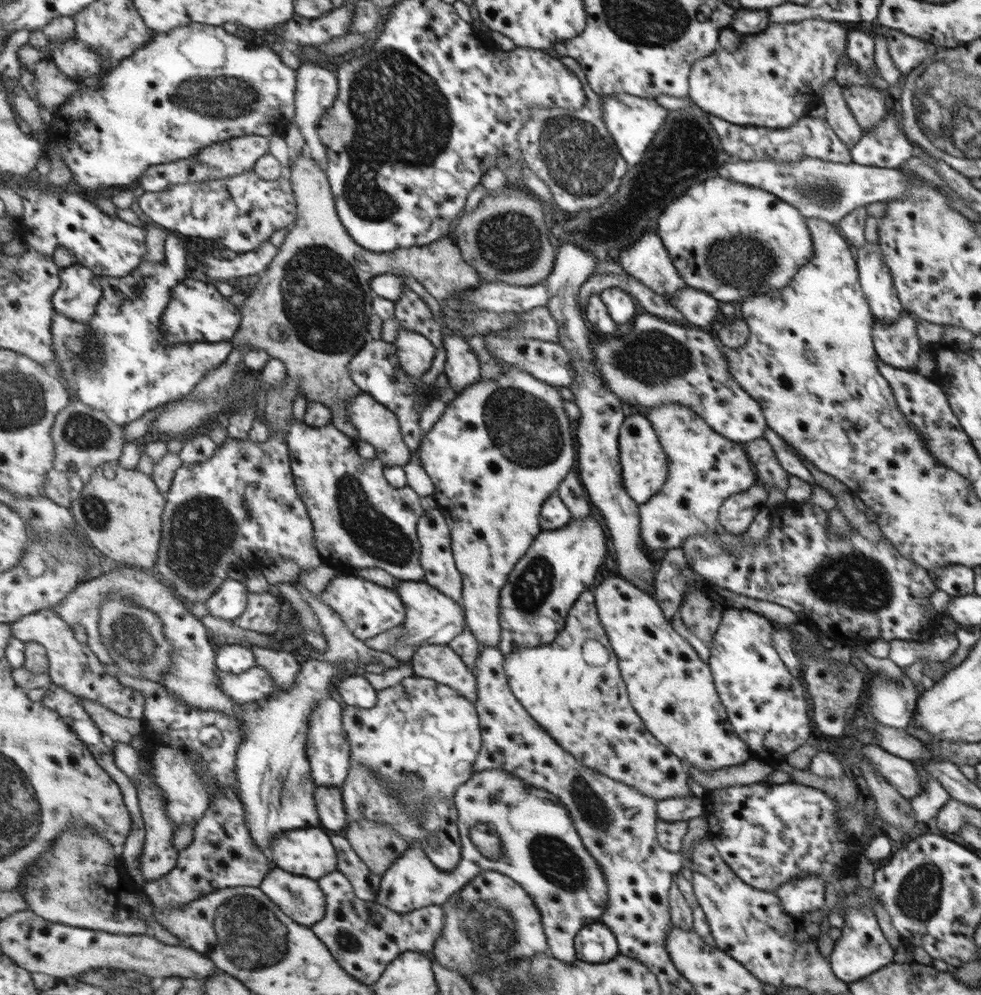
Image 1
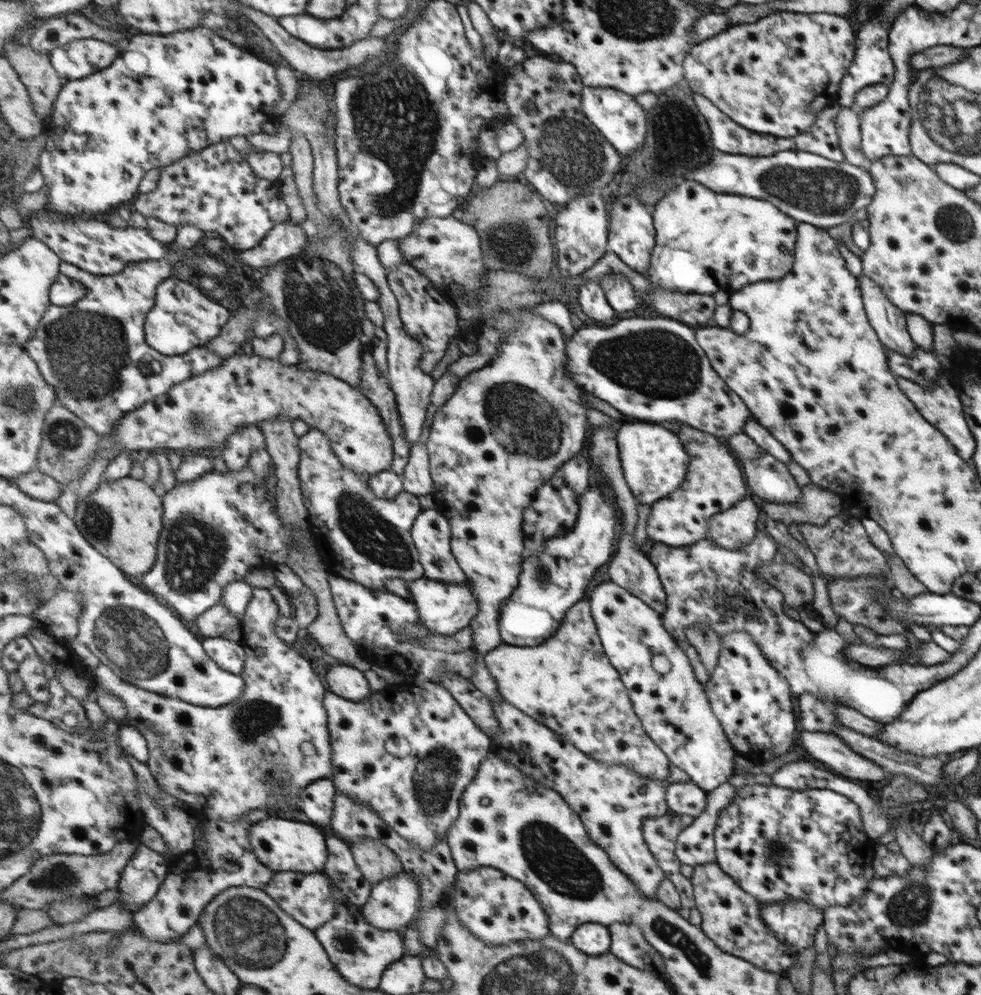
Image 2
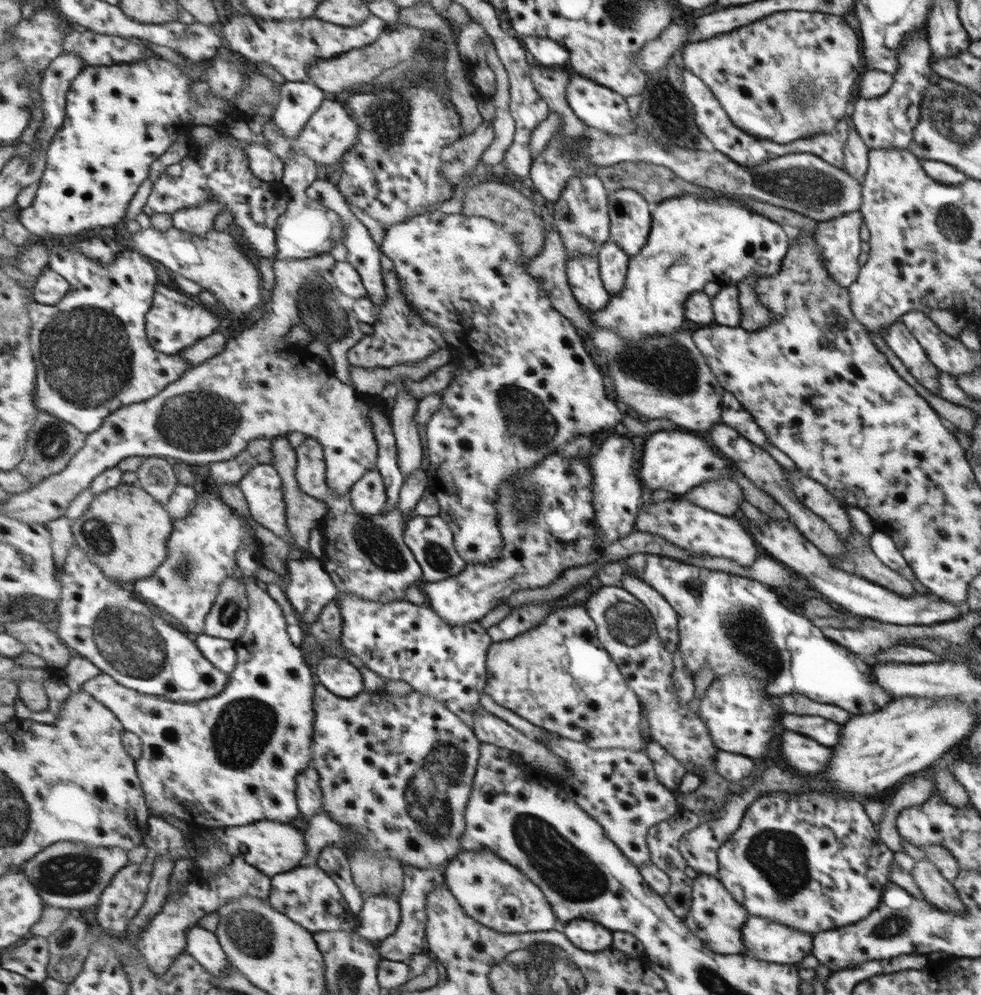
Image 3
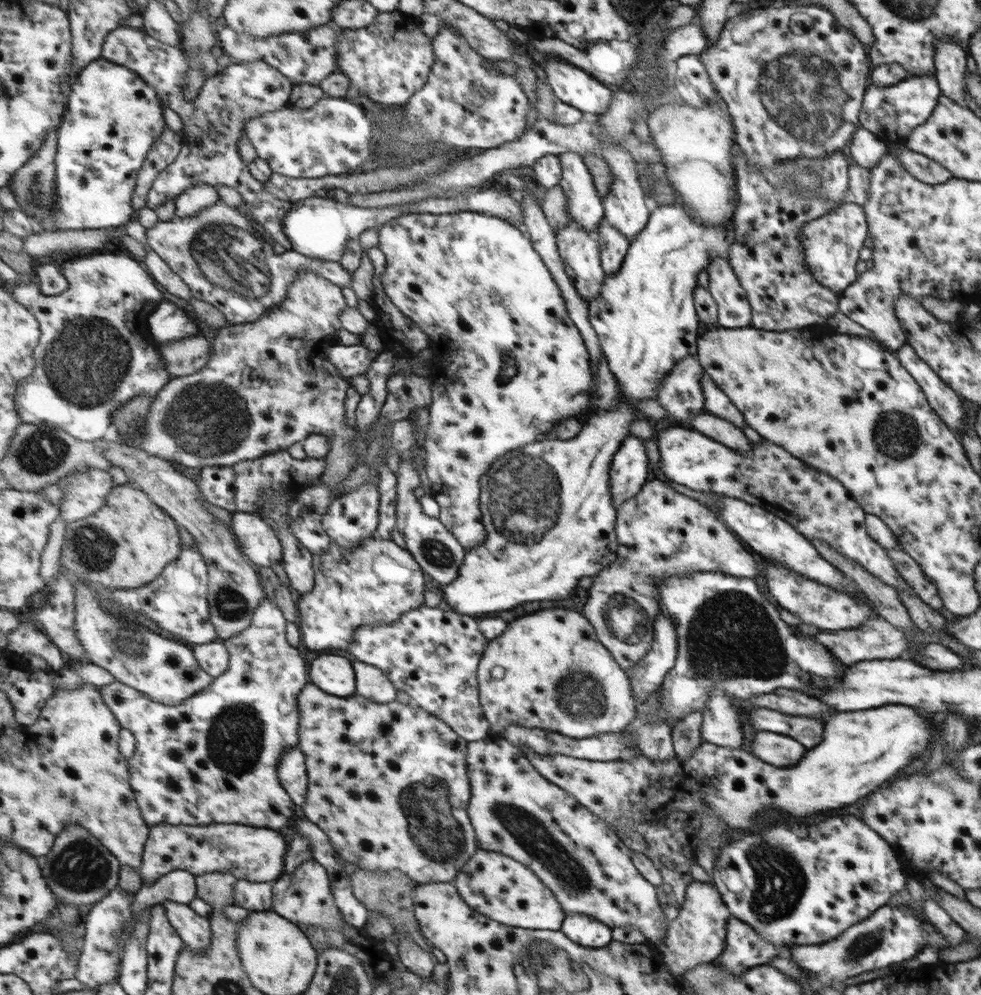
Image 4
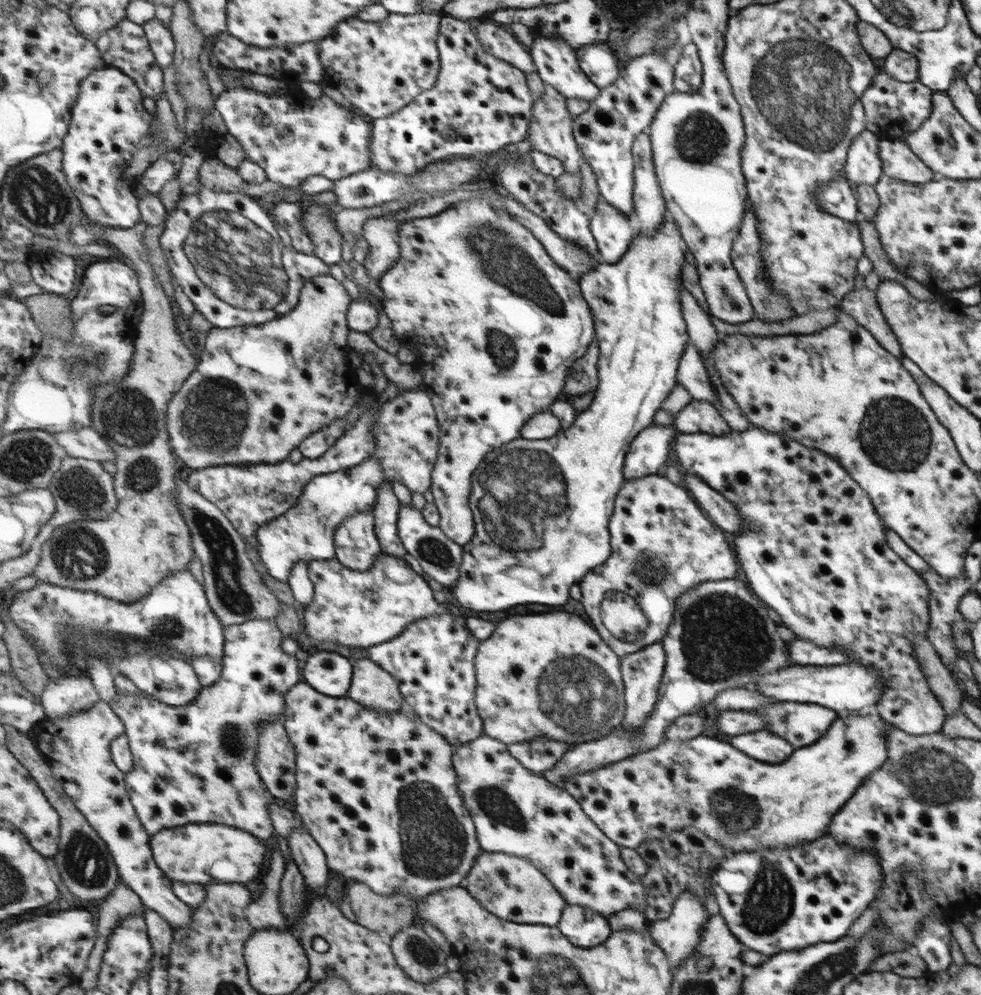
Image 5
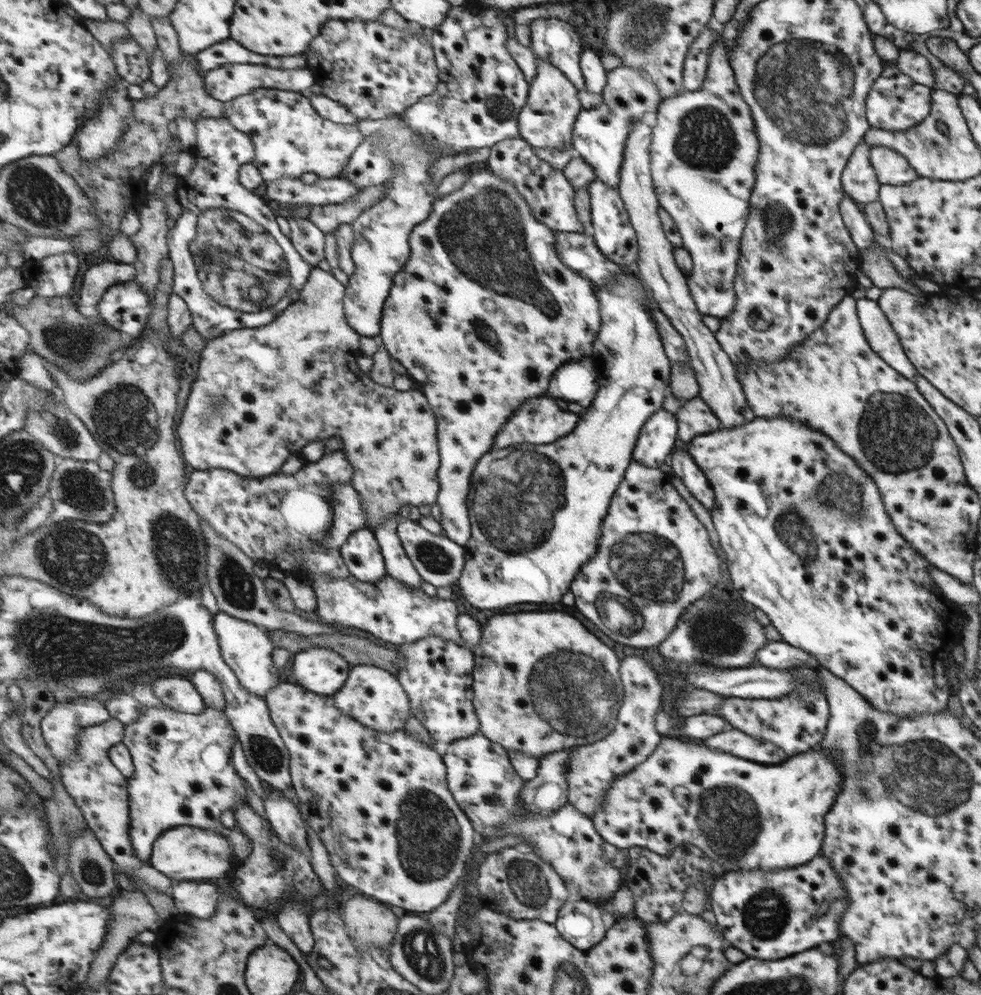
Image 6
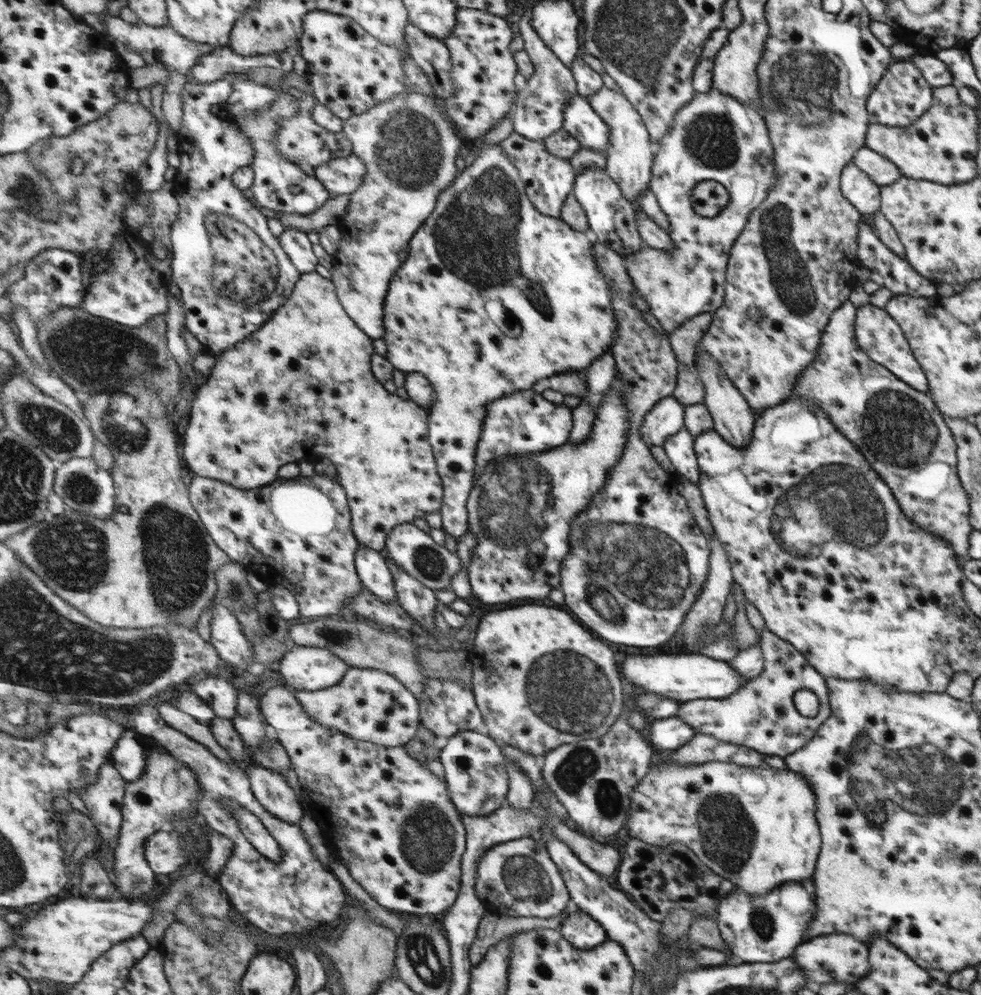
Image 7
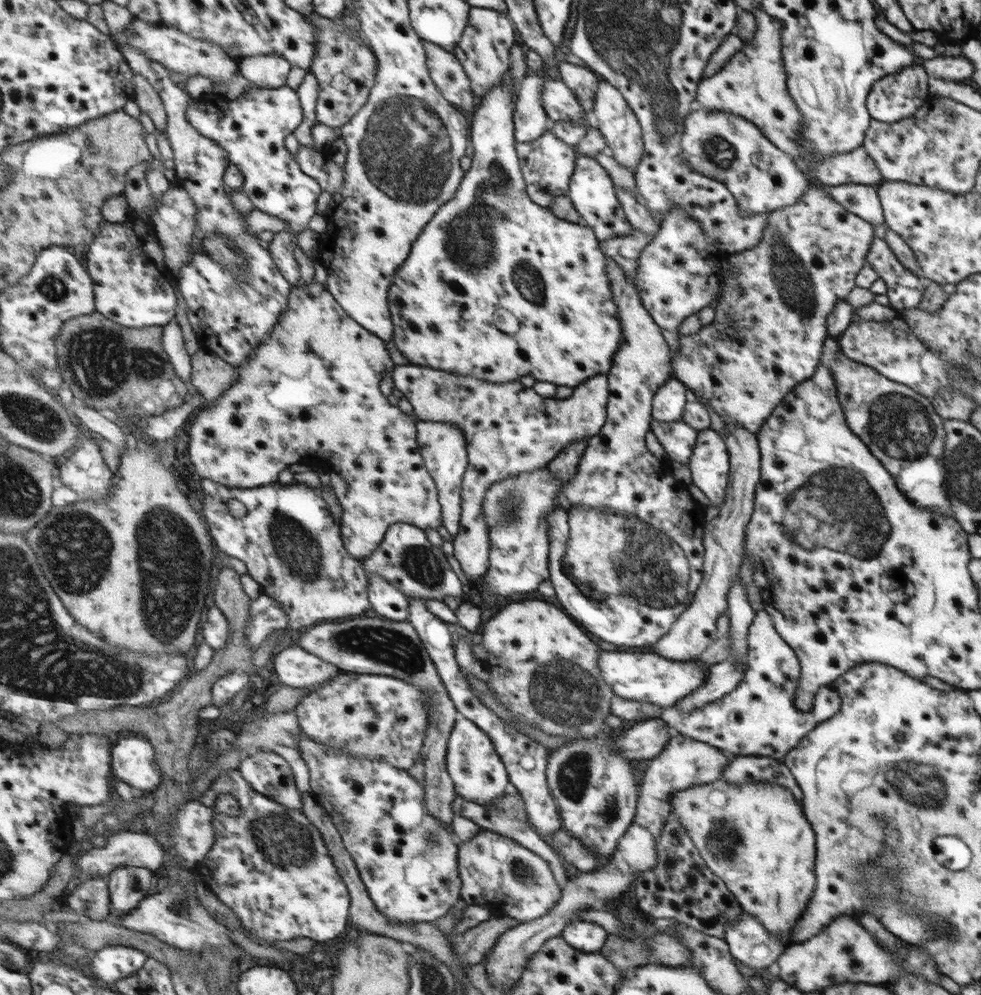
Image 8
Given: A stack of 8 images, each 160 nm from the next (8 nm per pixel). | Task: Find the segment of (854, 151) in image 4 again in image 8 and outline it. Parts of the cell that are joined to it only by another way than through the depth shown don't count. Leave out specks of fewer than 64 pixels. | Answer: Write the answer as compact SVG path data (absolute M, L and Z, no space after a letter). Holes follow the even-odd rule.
M845 183L826 187L828 195L847 212L860 216L877 231L883 228L884 215L878 189L872 185Z

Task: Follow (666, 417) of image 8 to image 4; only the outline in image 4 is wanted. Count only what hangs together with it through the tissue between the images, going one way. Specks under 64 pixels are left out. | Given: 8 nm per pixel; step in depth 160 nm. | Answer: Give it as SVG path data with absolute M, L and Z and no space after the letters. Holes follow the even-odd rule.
M627 436L617 447L609 468L609 494L615 511L631 496L635 496L646 483L647 464L643 440Z

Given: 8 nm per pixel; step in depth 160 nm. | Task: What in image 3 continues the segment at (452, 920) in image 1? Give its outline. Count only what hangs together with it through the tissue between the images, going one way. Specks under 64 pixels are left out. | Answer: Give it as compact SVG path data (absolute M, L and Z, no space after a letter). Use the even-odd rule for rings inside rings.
M462 850L448 864L446 869L446 885L460 902L461 907L473 919L496 929L497 932L513 934L539 932L558 928L557 919L551 911L545 892L532 878L527 877L521 869L511 864L491 850L481 852ZM511 894L521 900L521 910L517 908L501 908L501 900Z

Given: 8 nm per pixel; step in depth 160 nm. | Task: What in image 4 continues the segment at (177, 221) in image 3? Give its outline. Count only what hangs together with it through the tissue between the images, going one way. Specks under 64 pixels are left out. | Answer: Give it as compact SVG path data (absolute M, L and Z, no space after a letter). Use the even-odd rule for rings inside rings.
M204 182L196 184L193 188L188 188L181 196L175 200L175 214L179 216L195 216L207 207L215 206L221 201L221 196L217 188Z

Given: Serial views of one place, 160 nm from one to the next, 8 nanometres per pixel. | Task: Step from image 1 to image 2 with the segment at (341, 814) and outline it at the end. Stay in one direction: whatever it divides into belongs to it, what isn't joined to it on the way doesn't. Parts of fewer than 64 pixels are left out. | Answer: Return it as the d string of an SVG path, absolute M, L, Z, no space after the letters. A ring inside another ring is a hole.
M327 777L301 790L303 817L316 826L330 826L338 793L336 782Z

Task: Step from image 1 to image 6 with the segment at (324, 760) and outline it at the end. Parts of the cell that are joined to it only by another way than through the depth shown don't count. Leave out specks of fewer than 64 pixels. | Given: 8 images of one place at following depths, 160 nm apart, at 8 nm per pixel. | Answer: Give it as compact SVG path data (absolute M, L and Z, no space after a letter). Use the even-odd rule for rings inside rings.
M217 612L214 617L226 663L236 672L246 690L263 699L267 698L273 689L283 683L281 670L273 662L273 650L276 645L272 641L270 631L226 612ZM145 707L146 710L138 721L126 725L122 740L134 758L135 774L128 777L130 794L130 811L132 812L132 827L130 830L136 855L144 861L152 858L156 840L168 830L175 827L194 826L216 830L225 835L234 846L235 856L239 860L246 859L253 851L252 838L237 824L227 828L221 820L223 812L235 814L236 805L247 800L249 792L245 781L235 768L233 747L238 732L230 721L226 709L215 707L204 708L201 714L179 712L171 707Z

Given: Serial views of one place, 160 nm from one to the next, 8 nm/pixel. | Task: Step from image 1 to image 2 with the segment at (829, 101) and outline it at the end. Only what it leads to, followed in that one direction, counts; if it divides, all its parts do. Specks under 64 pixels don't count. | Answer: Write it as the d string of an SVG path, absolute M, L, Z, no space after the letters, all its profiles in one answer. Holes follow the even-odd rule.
M840 107L836 125L839 132L839 145L844 153L847 164L857 165L864 169L869 166L868 161L860 149L860 120L854 107Z

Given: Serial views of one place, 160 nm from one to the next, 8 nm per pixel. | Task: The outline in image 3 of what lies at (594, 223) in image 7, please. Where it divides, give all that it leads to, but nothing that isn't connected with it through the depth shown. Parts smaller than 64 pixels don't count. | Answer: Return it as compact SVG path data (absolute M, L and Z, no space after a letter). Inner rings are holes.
M609 239L599 246L595 254L603 288L609 294L617 294L624 287L624 280L627 278L629 256Z

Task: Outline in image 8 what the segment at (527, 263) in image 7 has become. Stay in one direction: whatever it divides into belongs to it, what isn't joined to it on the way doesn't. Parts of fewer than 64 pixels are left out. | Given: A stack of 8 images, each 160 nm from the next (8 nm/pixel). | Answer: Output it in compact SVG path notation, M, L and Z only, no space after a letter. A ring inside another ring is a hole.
M508 72L504 81L499 86L494 86L485 95L482 104L474 111L471 128L471 141L474 147L472 167L466 171L455 198L436 212L431 222L420 234L420 238L415 240L412 248L413 256L409 255L409 258L405 261L405 268L400 268L399 272L396 272L396 280L388 296L391 304L392 321L395 323L396 329L392 339L411 365L429 366L461 376L491 380L495 384L509 382L510 380L519 381L522 376L530 374L537 380L550 382L555 384L556 387L568 386L573 388L577 384L583 383L585 379L591 379L592 376L607 374L612 366L613 356L615 356L615 352L621 344L623 327L617 313L616 303L613 301L611 281L609 281L607 275L607 261L604 259L605 254L601 250L592 228L561 220L560 217L557 217L547 208L536 204L529 197L528 184L524 177L517 148L516 124L513 115L516 107L513 108L513 100L511 100L513 94L517 96L517 88L521 82L515 81L516 83L513 86L513 78L511 78L511 73ZM501 306L507 306L507 310L517 314L519 330L512 336L495 326L495 314ZM417 422L417 442L424 456L425 466L432 474L440 492L440 503L442 504L443 524L454 538L461 533L462 519L462 484L465 472L469 467L468 441L459 426L445 424L445 422Z

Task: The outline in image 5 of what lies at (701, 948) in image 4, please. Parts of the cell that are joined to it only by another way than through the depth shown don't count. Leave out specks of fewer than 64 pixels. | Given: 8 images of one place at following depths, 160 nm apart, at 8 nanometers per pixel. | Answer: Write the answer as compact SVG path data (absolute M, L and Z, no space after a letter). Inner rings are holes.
M686 889L668 919L650 923L647 929L653 942L669 957L670 966L679 968L700 944L708 918L701 901Z

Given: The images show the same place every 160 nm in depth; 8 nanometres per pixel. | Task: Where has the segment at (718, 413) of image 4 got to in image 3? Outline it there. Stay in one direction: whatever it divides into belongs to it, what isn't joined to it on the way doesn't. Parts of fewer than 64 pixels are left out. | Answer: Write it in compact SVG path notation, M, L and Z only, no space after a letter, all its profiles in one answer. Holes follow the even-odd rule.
M727 397L721 412L721 422L733 428L739 435L757 447L765 447L767 438L761 432L761 428L753 422L753 418L741 408L736 401Z

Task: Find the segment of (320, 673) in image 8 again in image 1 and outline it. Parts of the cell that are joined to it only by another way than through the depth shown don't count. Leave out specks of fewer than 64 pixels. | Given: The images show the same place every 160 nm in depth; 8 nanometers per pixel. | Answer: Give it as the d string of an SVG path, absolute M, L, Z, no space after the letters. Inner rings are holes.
M363 675L345 677L336 688L343 702L349 706L371 709L378 703L378 691Z

